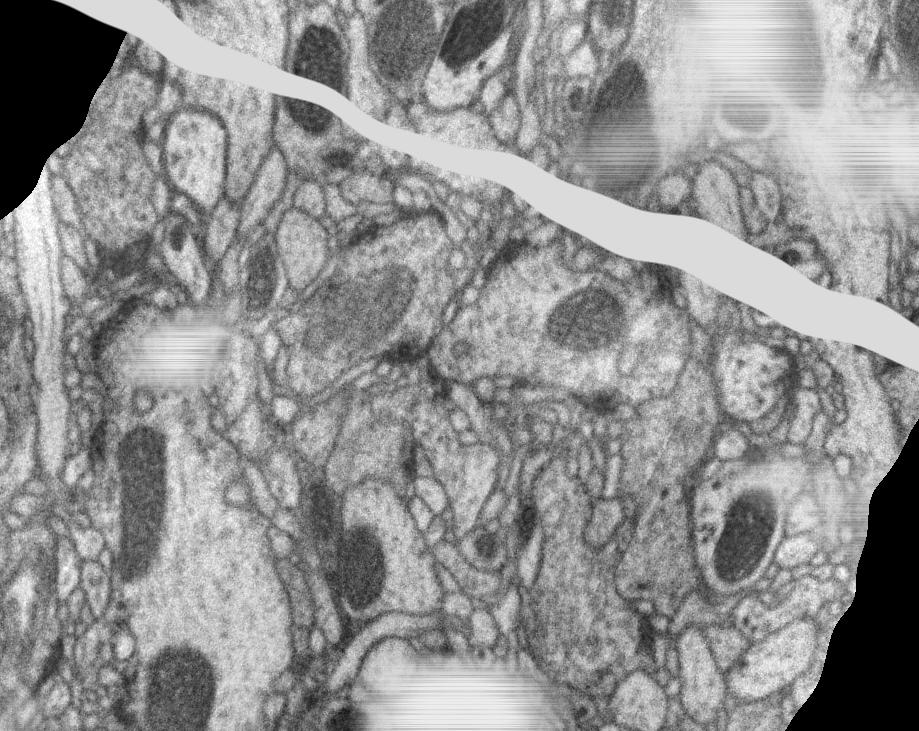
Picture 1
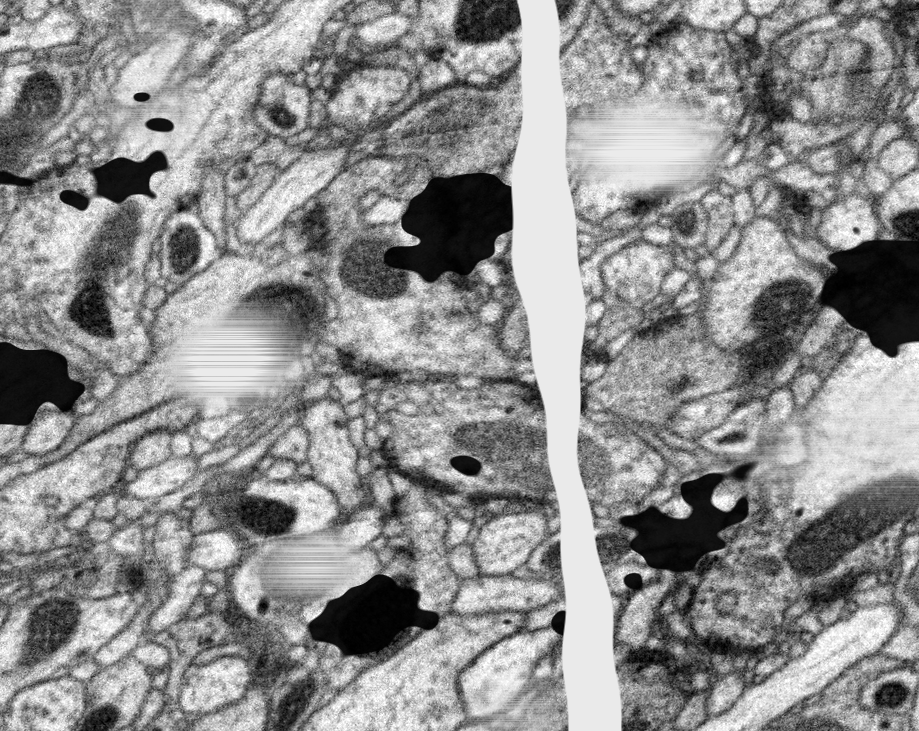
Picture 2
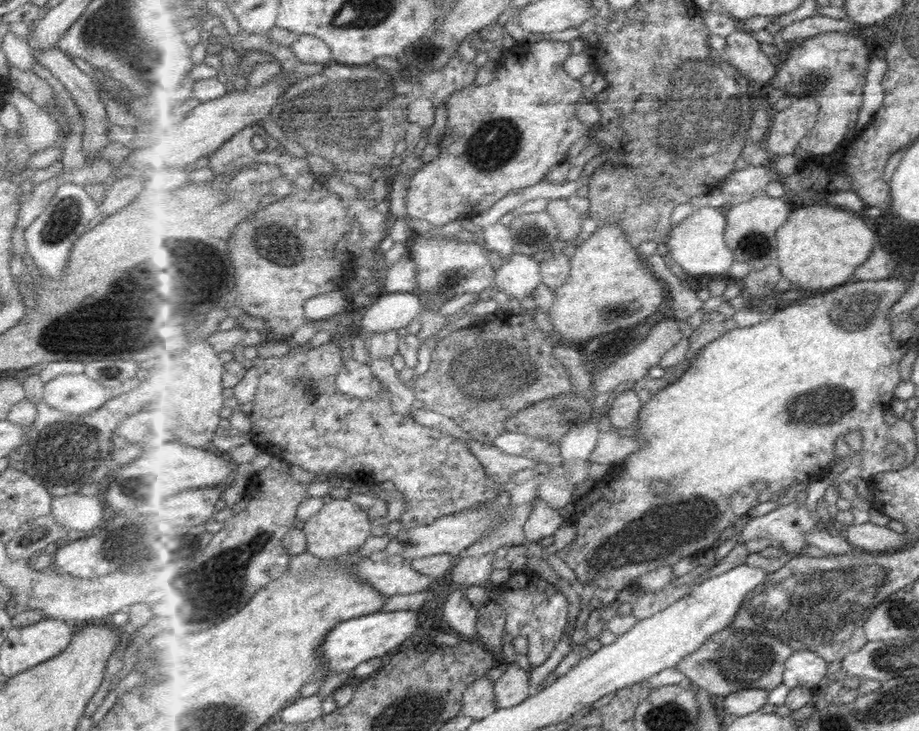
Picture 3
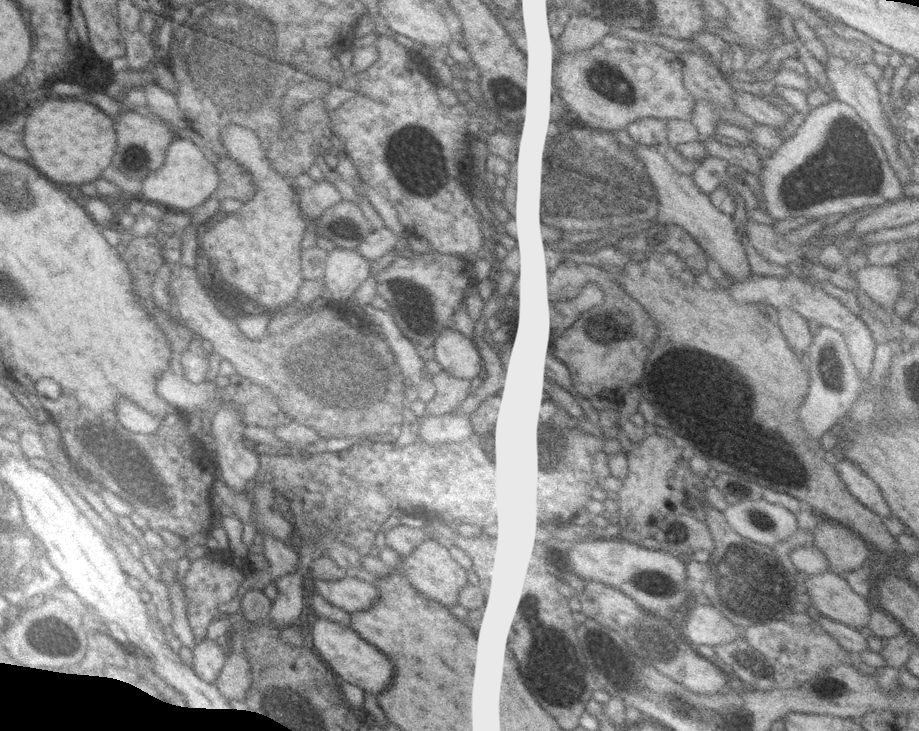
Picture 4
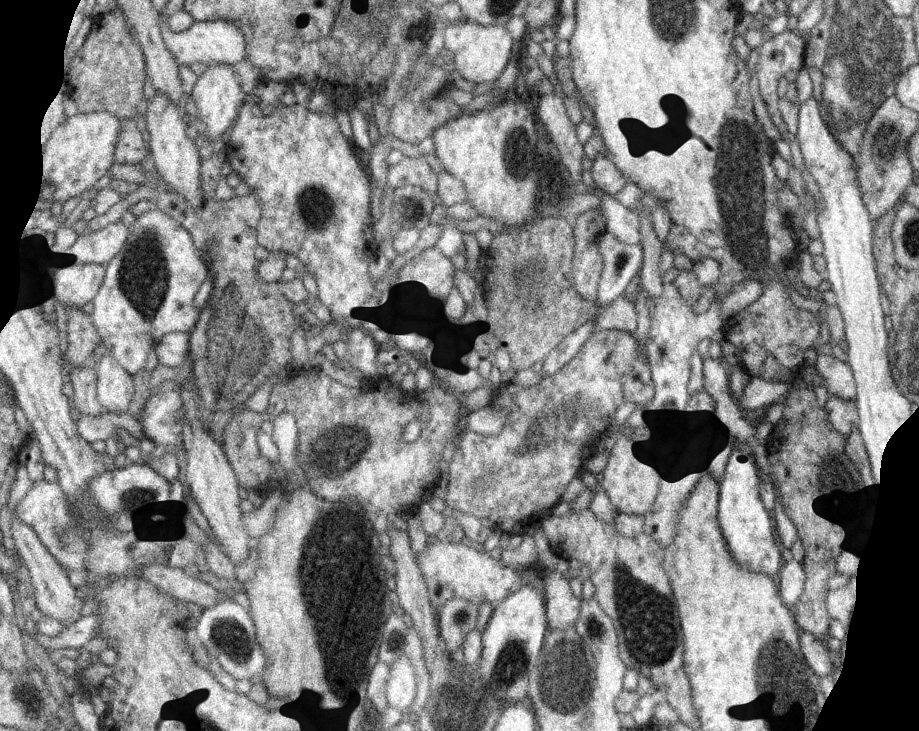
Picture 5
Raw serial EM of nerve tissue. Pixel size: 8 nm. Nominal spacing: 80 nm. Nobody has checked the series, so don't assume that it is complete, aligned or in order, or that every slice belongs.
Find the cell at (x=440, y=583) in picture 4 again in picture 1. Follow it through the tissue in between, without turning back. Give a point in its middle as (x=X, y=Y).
(x=301, y=241)

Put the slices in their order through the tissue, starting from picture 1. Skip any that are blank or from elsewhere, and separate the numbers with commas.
1, 2, 5, 3, 4

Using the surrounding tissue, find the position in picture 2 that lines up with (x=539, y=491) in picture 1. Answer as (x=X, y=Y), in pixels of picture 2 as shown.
(x=612, y=205)

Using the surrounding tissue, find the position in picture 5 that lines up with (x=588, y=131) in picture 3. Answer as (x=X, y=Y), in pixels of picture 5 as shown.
(x=335, y=117)

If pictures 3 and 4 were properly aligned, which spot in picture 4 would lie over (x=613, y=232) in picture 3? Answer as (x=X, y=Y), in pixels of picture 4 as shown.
(x=272, y=199)

